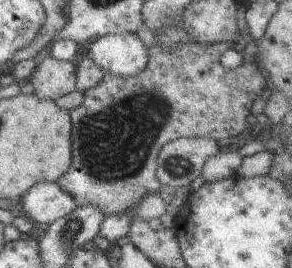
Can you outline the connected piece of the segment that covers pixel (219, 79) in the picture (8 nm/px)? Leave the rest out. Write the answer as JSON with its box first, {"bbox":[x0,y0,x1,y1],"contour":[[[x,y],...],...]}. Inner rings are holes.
{"bbox":[56,33,269,216],"contour":[[[140,33],[140,41],[147,47],[148,61],[138,75],[123,78],[105,73],[96,87],[83,93],[82,103],[69,111],[72,117],[72,165],[56,183],[74,198],[78,206],[92,204],[106,216],[132,212],[142,198],[151,193],[166,196],[165,187],[155,174],[158,151],[162,145],[176,138],[212,138],[230,144],[232,137],[240,135],[249,127],[246,117],[251,114],[250,108],[256,97],[265,96],[269,91],[268,79],[255,63],[254,57],[246,57],[232,69],[221,64],[222,53],[229,48],[237,48],[234,43],[220,42],[202,46],[190,42],[182,44],[173,52],[164,50],[152,33]]]}

